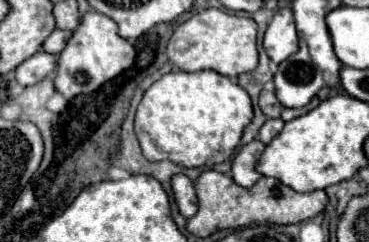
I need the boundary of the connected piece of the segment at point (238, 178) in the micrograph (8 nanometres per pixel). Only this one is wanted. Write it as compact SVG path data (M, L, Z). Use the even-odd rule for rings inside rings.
M250 141L248 145L244 145L238 155L234 157L232 161L232 169L230 169L230 175L232 179L240 185L240 187L252 187L258 179L260 179L260 173L256 173L254 165L260 157L260 153L264 151L264 143L262 141Z

